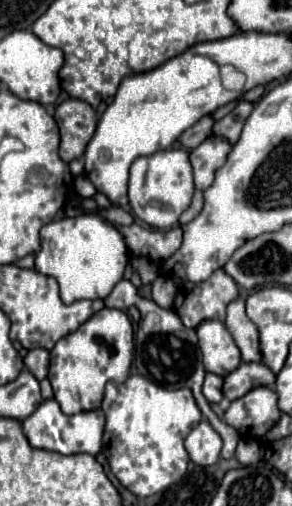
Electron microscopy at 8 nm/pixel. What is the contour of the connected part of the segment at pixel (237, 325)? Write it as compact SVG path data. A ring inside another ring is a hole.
M236 299L228 305L228 317L226 317L226 329L234 337L236 345L242 351L242 361L262 361L262 351L260 351L260 339L258 339L258 329L256 325L248 319L244 311L244 301Z

